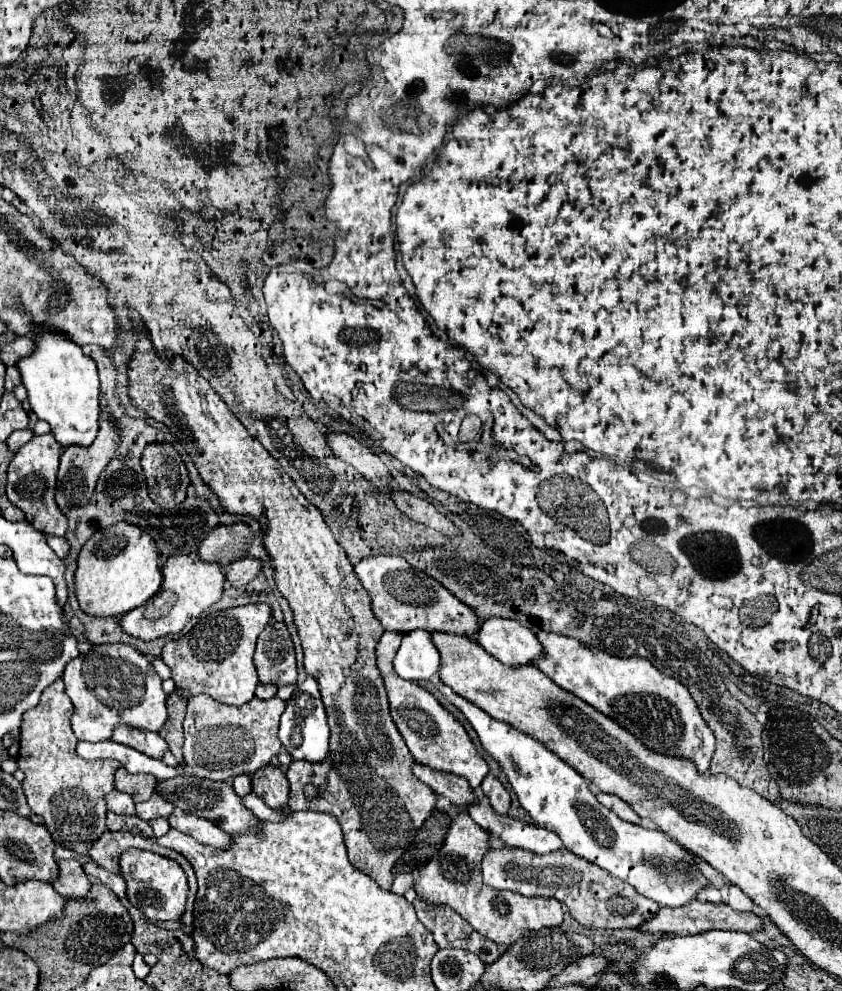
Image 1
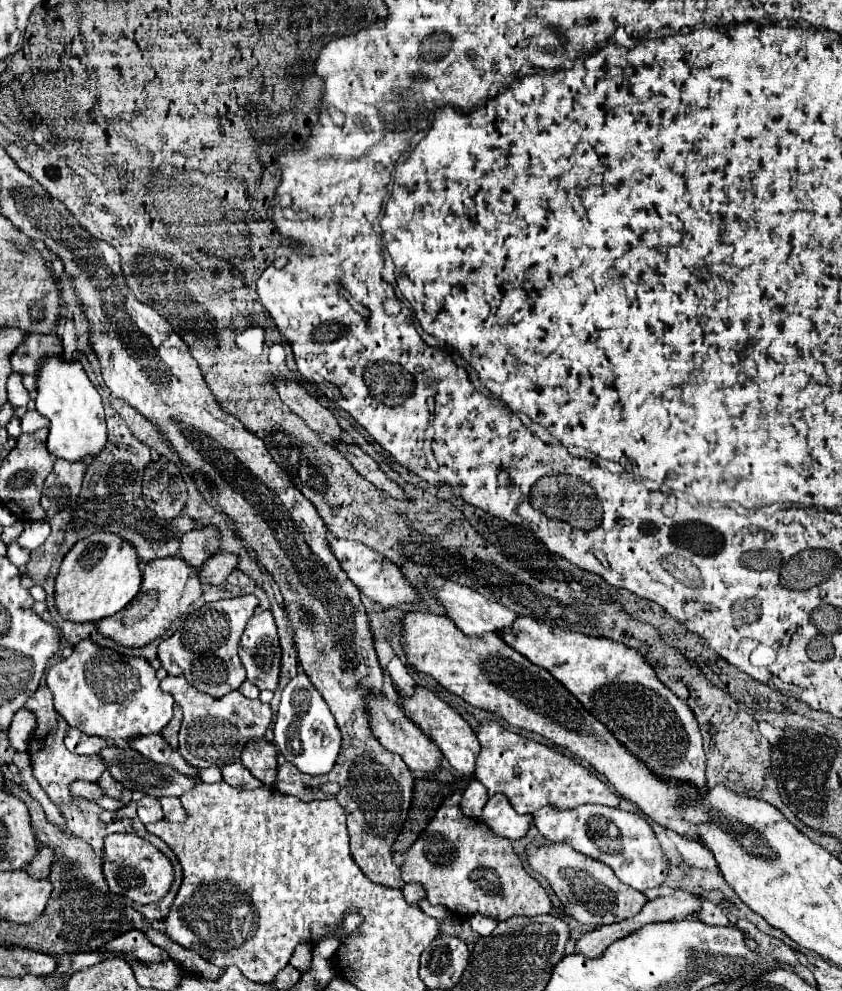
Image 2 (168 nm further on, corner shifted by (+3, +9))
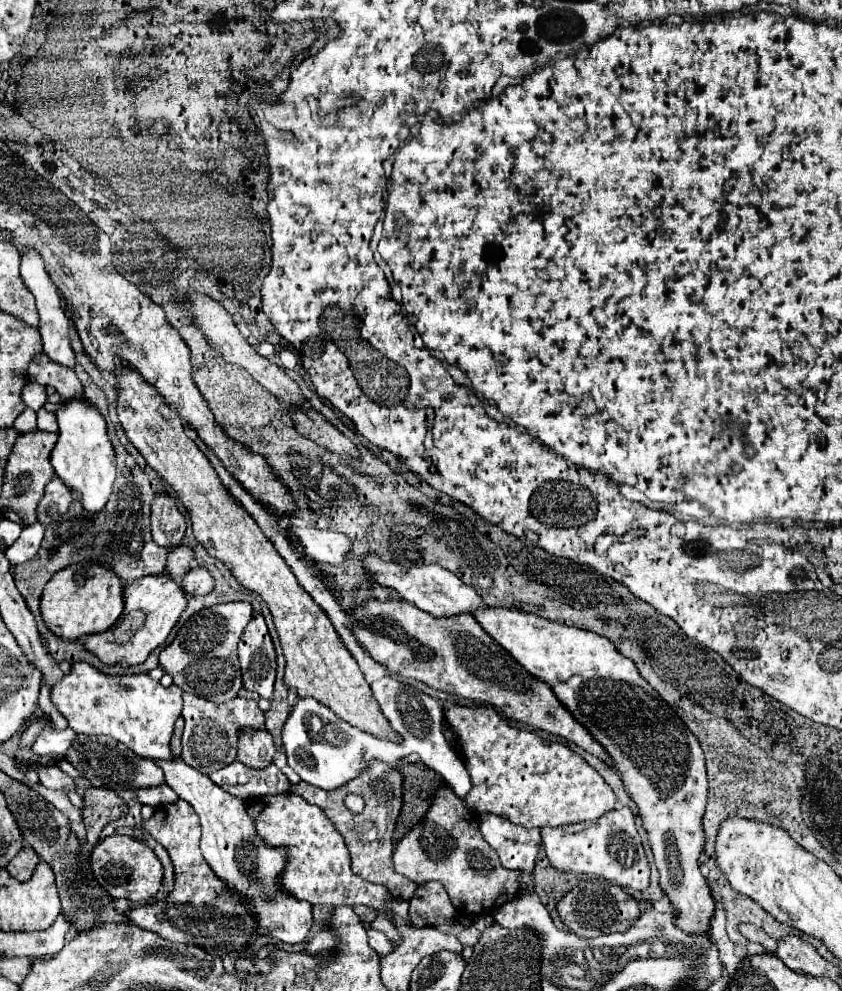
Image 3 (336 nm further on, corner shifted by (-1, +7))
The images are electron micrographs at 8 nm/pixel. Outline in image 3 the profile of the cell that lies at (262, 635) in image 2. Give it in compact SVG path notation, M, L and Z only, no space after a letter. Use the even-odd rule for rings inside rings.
M255 615L245 627L239 641L239 663L243 673L243 687L259 693L263 699L273 699L275 683L275 649L269 637L263 615Z

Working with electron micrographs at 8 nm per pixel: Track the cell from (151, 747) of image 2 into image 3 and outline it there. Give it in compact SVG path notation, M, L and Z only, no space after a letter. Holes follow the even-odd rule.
M159 761L157 763L165 773L165 783L185 801L193 805L201 819L201 853L213 873L231 889L231 893L239 895L241 901L247 901L247 911L255 917L259 925L257 935L269 935L281 943L301 943L313 925L313 907L307 901L297 901L291 893L287 893L279 881L285 865L287 851L281 847L273 847L257 835L255 821L247 813L247 803L239 797L229 795L219 789L219 785L211 783L209 777L189 767L185 761Z

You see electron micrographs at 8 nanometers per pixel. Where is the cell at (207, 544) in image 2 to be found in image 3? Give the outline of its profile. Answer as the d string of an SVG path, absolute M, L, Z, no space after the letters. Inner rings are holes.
M181 545L181 547L171 549L169 555L167 555L165 573L167 573L171 579L179 581L179 579L189 571L191 559L193 559L193 551L191 551L189 547L183 547L183 545Z

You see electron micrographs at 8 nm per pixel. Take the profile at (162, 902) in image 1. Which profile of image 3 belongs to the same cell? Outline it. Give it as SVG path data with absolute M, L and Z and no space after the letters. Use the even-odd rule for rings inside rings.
M111 835L101 839L93 849L89 857L93 877L95 881L111 895L111 897L125 897L135 903L147 903L155 897L159 891L161 879L163 879L163 867L157 859L157 855L141 841L135 841L125 835Z

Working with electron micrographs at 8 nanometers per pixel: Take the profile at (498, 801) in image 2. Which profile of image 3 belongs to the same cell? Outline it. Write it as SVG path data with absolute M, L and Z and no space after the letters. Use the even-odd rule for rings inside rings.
M491 813L481 815L481 833L485 841L497 851L501 865L505 869L521 871L519 885L523 893L533 893L535 879L533 867L537 853L541 849L541 831L539 829L523 829L521 825L511 825L511 821L503 817L495 817Z

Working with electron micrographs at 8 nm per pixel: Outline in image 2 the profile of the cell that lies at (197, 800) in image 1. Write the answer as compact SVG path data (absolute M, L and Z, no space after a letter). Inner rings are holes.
M117 741L115 747L109 747L109 749L103 749L101 751L101 757L107 759L107 767L111 771L111 775L115 775L115 779L119 779L127 789L131 791L141 791L145 795L151 795L151 797L165 797L165 795L177 795L181 797L183 793L195 789L197 781L189 775L183 775L179 773L177 769L169 767L169 765L159 765L159 763L153 763L151 759L139 755L137 751L133 751L127 741Z

